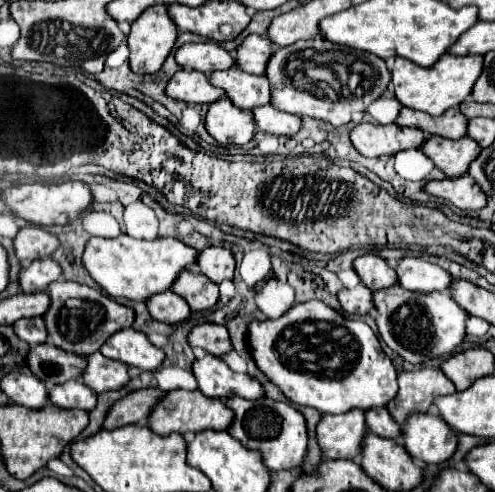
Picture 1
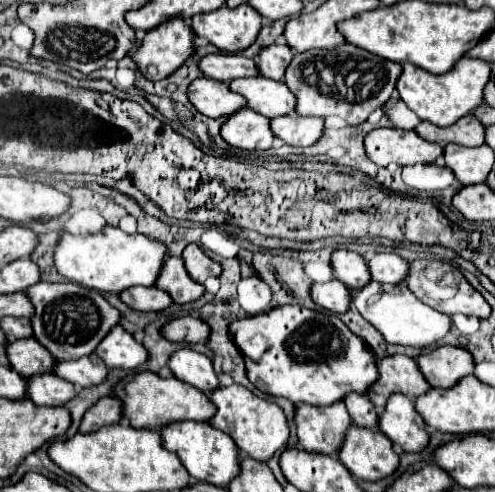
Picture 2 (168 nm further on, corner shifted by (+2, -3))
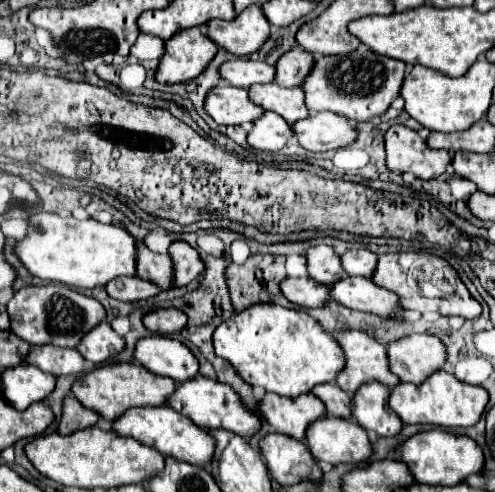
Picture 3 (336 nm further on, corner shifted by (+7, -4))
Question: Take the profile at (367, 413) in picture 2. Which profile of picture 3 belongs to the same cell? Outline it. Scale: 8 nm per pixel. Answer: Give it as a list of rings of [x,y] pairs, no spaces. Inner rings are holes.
[[[334,382],[332,384],[320,384],[312,388],[312,394],[316,394],[324,404],[326,412],[332,418],[352,418],[352,398],[338,388]]]

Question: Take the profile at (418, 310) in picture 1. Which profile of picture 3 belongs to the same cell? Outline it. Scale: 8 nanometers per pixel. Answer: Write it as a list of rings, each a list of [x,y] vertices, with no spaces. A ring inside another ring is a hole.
[[[346,276],[332,286],[330,294],[332,294],[332,300],[336,300],[338,304],[350,310],[368,312],[392,322],[404,320],[402,318],[404,308],[400,306],[400,298],[394,292],[372,284],[372,280],[368,278]]]

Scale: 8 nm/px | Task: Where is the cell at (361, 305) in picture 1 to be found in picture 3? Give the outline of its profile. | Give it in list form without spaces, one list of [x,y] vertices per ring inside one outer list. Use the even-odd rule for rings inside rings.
[[[310,276],[306,278],[286,278],[280,284],[282,294],[298,306],[304,308],[320,308],[330,300],[330,286],[320,284],[312,280]]]

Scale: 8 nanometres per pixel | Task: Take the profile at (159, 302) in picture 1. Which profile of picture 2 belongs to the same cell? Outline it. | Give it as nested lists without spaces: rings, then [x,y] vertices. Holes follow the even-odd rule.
[[[131,287],[119,297],[125,305],[129,305],[135,311],[163,311],[171,305],[171,297],[159,287]]]

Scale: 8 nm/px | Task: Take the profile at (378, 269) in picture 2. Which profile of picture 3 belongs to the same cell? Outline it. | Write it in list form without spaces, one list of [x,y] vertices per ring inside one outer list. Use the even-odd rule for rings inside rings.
[[[358,248],[358,250],[348,250],[342,254],[342,264],[348,276],[362,276],[362,278],[372,278],[376,272],[378,256],[370,252],[368,248]]]

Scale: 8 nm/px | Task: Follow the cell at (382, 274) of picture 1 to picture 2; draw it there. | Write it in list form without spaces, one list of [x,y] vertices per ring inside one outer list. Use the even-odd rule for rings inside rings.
[[[335,249],[331,253],[331,267],[335,279],[343,281],[351,289],[359,289],[371,281],[369,269],[365,267],[365,259],[359,253],[347,249]]]

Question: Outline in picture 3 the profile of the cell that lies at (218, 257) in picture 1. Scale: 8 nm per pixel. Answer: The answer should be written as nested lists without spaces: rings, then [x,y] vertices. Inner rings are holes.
[[[172,242],[168,254],[174,260],[174,284],[186,286],[204,272],[204,262],[188,242]]]

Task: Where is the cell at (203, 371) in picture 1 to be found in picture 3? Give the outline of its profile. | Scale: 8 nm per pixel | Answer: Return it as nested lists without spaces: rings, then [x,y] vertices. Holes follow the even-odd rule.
[[[166,336],[142,338],[134,352],[136,362],[158,376],[168,376],[176,384],[198,376],[198,358],[178,340]]]

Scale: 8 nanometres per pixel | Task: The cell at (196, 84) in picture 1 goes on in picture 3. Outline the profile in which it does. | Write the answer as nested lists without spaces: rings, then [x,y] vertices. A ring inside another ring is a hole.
[[[220,82],[206,94],[204,110],[218,124],[240,124],[240,126],[252,124],[252,120],[256,120],[256,116],[264,112],[248,100],[248,92],[244,88],[230,86],[226,82]]]

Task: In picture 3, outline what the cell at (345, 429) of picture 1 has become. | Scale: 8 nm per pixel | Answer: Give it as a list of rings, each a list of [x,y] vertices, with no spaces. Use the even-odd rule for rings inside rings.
[[[266,394],[260,400],[260,412],[278,434],[292,436],[300,442],[304,442],[308,426],[314,420],[326,416],[322,400],[314,394],[304,394],[298,398]]]

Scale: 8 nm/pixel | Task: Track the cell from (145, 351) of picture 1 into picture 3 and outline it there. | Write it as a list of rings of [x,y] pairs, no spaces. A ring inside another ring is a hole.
[[[102,322],[88,336],[84,336],[78,352],[86,360],[90,360],[94,364],[100,364],[100,362],[106,362],[106,360],[112,358],[112,350],[116,354],[120,354],[124,348],[126,348],[124,338],[118,336],[108,322]]]

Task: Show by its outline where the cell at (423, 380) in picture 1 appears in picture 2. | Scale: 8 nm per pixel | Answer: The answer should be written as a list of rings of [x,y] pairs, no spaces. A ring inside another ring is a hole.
[[[387,355],[385,359],[377,359],[375,363],[379,369],[379,379],[367,391],[367,397],[377,411],[383,411],[389,395],[395,391],[415,401],[417,395],[423,395],[429,389],[429,383],[417,369],[415,361],[407,355]]]

